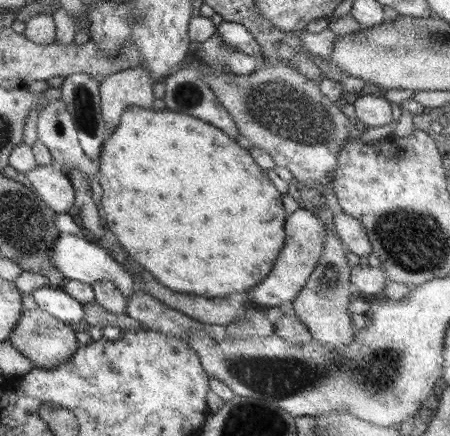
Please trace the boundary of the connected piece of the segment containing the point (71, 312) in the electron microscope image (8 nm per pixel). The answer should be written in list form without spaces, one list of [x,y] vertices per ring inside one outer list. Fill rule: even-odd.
[[[46,285],[32,294],[39,308],[67,324],[78,324],[85,315],[84,307],[61,288]]]

